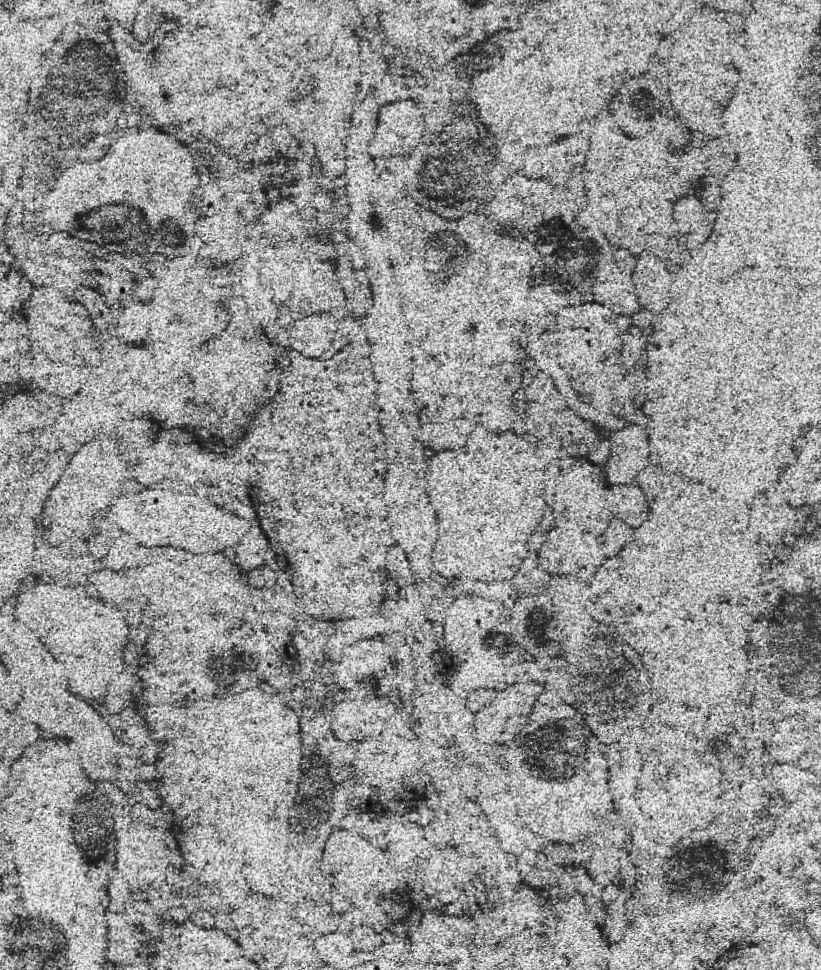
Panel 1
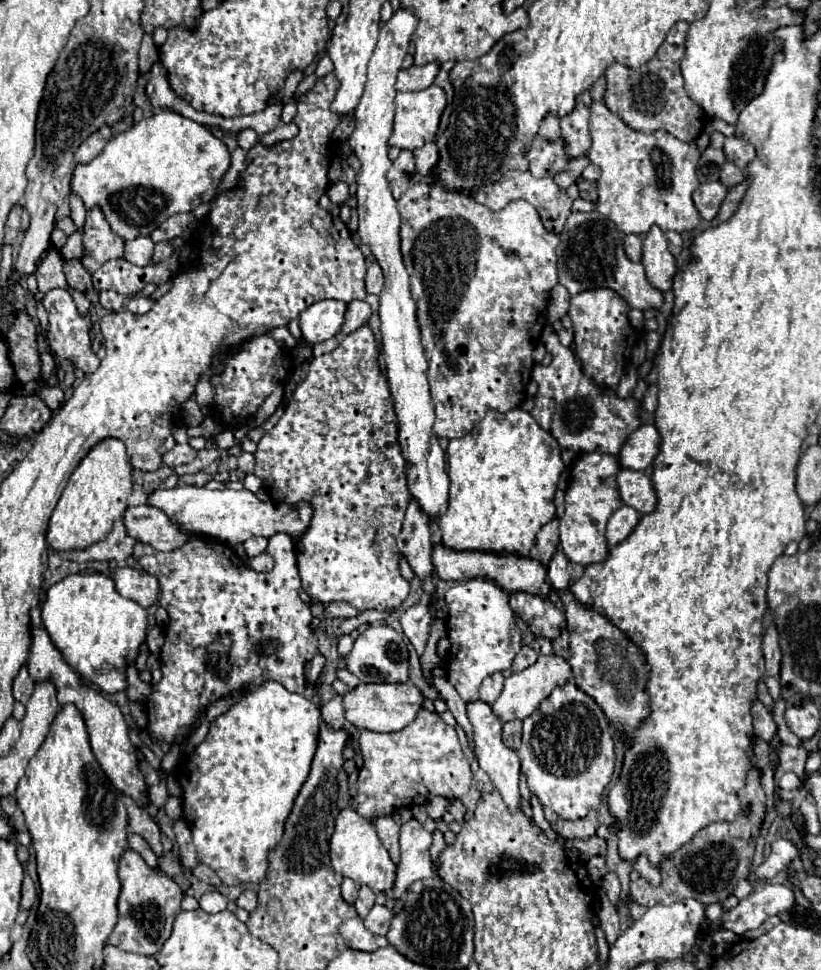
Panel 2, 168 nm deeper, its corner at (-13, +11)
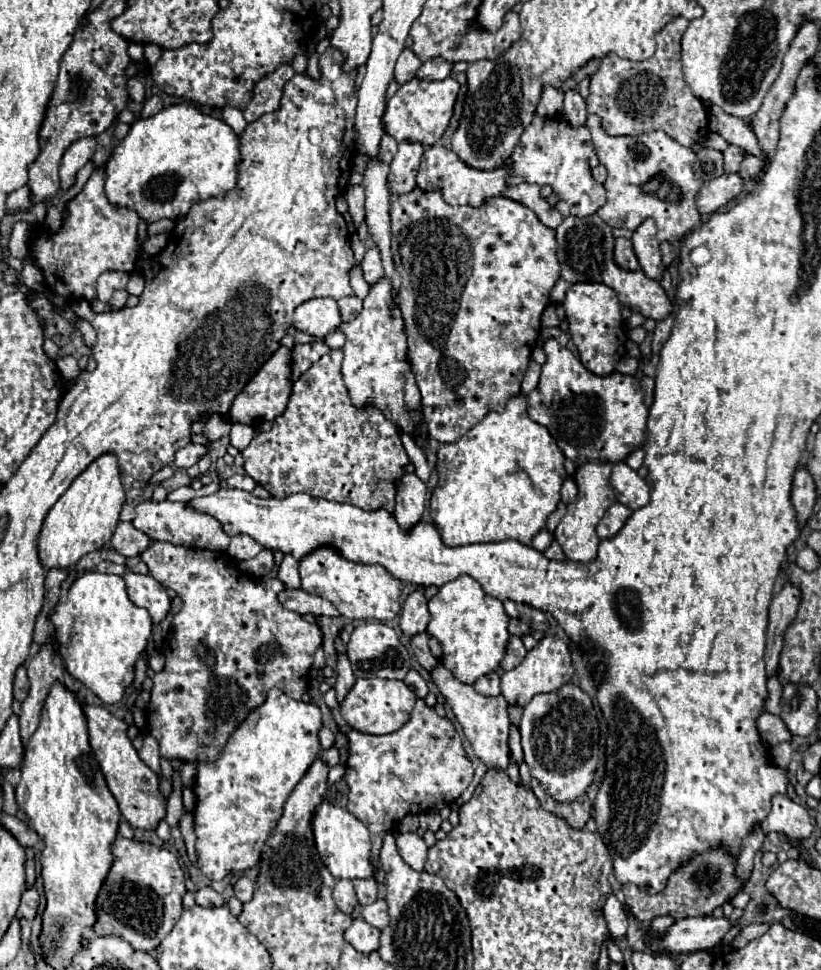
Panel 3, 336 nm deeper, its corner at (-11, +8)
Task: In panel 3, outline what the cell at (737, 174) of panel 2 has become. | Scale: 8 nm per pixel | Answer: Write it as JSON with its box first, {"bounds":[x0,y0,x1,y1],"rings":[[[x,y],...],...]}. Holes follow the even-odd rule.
{"bounds":[724,146,744,174],"rings":[[[728,146],[724,150],[724,172],[726,174],[736,174],[742,162],[742,154],[744,150],[740,150],[738,146]]]}

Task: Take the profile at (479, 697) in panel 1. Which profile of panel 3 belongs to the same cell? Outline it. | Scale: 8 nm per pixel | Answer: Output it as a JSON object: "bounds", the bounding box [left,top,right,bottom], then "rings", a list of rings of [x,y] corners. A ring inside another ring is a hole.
{"bounds":[474,672,500,696],"rings":[[[490,672],[476,680],[474,690],[482,696],[498,696],[500,694],[500,676],[496,672]]]}

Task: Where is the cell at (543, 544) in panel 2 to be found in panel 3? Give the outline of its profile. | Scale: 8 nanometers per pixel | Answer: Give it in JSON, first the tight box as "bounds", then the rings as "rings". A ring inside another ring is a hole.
{"bounds":[532,530,554,552],"rings":[[[540,530],[536,536],[534,536],[534,540],[532,540],[532,548],[534,550],[538,550],[538,552],[544,552],[548,546],[550,546],[550,542],[554,540],[554,534],[552,532],[548,532],[548,530]]]}

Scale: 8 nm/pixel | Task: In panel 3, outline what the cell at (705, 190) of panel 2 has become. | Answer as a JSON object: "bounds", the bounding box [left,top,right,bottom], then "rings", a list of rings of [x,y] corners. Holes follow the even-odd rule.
{"bounds":[696,174,742,214],"rings":[[[722,174],[708,184],[696,196],[696,206],[700,214],[714,214],[728,206],[742,190],[742,178],[738,174]]]}

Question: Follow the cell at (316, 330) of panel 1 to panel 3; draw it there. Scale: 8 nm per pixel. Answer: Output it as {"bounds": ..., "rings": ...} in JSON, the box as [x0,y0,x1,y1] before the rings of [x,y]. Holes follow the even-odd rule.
{"bounds":[294,298,340,338],"rings":[[[334,298],[308,300],[294,312],[294,328],[314,338],[324,338],[340,324],[340,310]]]}

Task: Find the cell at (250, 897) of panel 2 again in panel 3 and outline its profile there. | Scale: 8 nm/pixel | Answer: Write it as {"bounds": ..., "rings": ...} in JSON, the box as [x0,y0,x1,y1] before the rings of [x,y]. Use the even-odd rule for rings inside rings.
{"bounds":[234,876,254,902],"rings":[[[242,876],[236,884],[234,884],[234,896],[240,902],[250,902],[250,898],[254,896],[254,882],[248,880],[246,876]]]}

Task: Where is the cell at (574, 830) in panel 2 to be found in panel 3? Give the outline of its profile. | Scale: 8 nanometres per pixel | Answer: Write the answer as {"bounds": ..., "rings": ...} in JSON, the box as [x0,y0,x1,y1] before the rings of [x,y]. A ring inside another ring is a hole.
{"bounds":[532,778,592,830],"rings":[[[532,778],[532,792],[536,794],[536,798],[540,800],[540,804],[542,804],[544,810],[548,810],[548,812],[564,818],[564,820],[566,820],[572,828],[576,828],[576,830],[584,828],[586,822],[588,822],[590,816],[592,816],[592,804],[590,804],[590,800],[588,800],[586,794],[580,796],[580,798],[578,798],[576,802],[572,802],[572,804],[556,804],[550,796],[544,794],[544,790],[540,788],[540,784],[538,784],[534,778]]]}

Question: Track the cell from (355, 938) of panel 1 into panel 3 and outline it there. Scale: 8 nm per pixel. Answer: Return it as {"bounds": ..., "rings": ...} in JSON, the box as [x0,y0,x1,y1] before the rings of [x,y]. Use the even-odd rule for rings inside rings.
{"bounds":[362,898,388,930],"rings":[[[378,898],[376,902],[364,906],[364,908],[362,908],[362,918],[364,918],[370,926],[374,926],[374,928],[378,928],[378,930],[384,930],[384,928],[388,926],[386,902],[384,902],[382,898]]]}

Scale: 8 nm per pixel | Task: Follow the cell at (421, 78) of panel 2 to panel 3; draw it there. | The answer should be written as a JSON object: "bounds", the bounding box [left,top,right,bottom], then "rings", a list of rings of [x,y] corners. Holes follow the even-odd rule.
{"bounds":[416,58,452,78],"rings":[[[430,58],[418,68],[416,78],[446,78],[450,70],[452,70],[452,64],[446,62],[444,58]]]}

